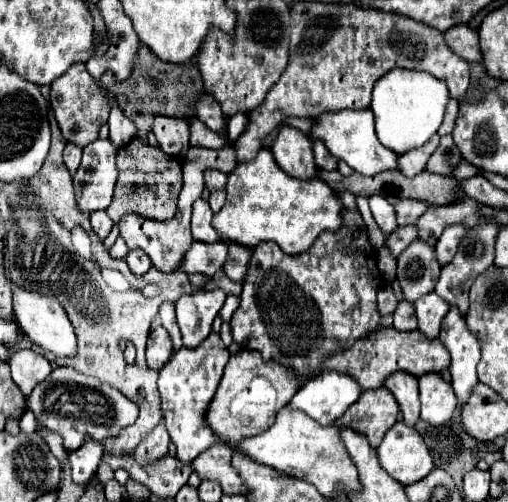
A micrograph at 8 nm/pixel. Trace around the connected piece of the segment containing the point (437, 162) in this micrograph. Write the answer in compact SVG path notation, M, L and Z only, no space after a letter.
M451 135L441 137L441 143L437 147L437 151L431 155L431 159L427 161L427 171L429 173L439 173L443 177L453 179L453 169L461 163L461 153L457 151L457 145L453 143Z

